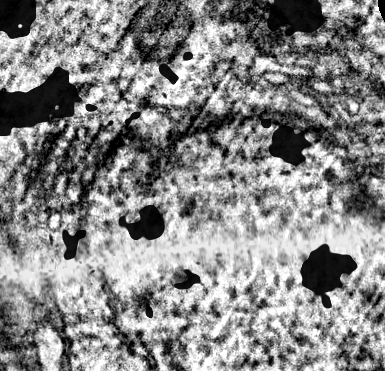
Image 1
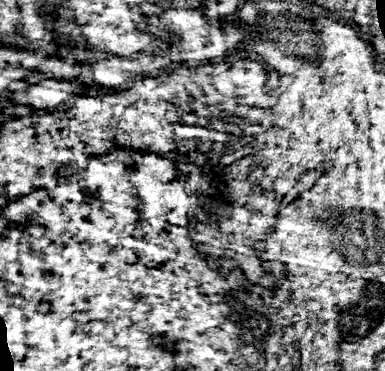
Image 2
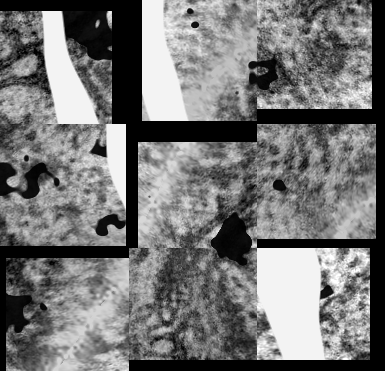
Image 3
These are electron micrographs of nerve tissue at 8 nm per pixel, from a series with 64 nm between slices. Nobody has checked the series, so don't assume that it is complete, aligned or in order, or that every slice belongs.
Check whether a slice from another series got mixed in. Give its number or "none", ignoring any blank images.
none

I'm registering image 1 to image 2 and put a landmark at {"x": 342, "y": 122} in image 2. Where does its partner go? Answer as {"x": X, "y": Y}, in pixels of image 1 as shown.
{"x": 61, "y": 47}

